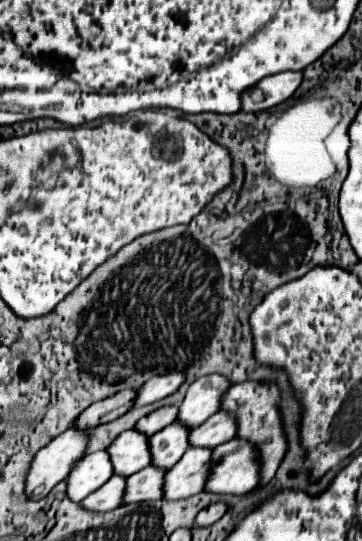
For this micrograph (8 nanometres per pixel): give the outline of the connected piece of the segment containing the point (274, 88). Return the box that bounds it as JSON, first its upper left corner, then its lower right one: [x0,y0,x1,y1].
[240,70,302,112]

